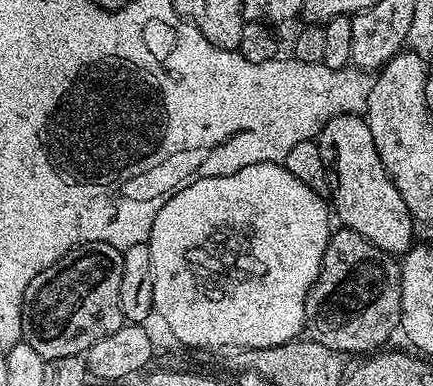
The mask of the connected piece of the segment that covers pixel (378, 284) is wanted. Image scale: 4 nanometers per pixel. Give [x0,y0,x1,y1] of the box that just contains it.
[305,228,402,355]

